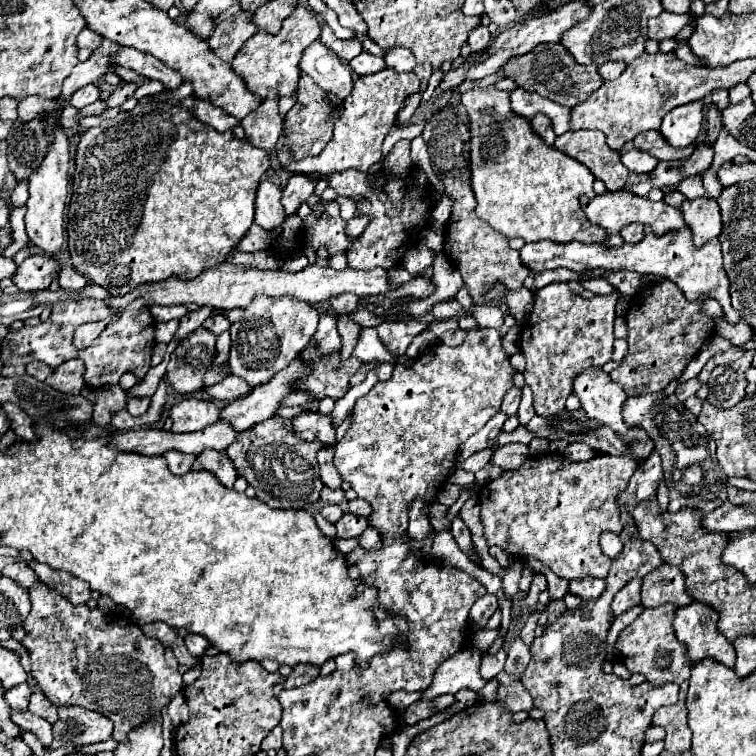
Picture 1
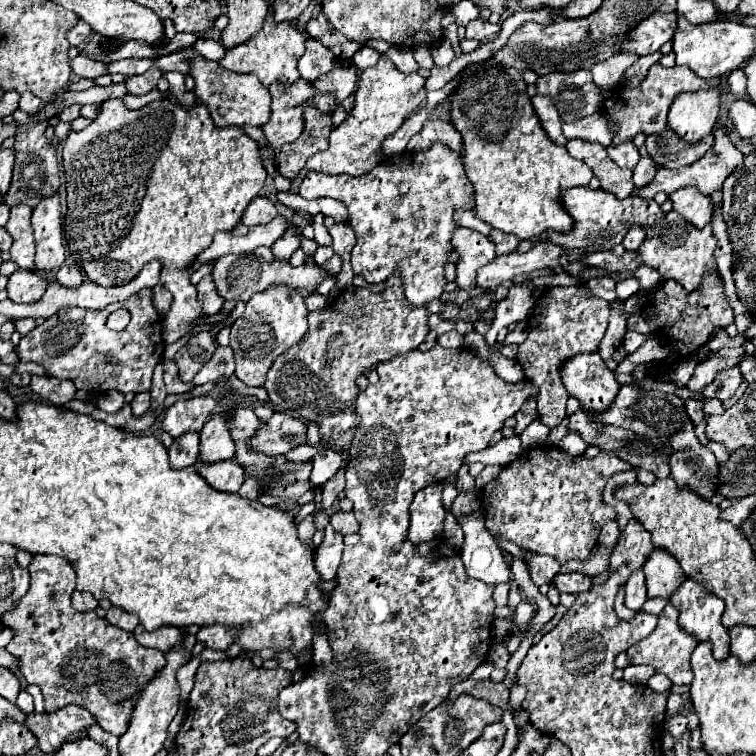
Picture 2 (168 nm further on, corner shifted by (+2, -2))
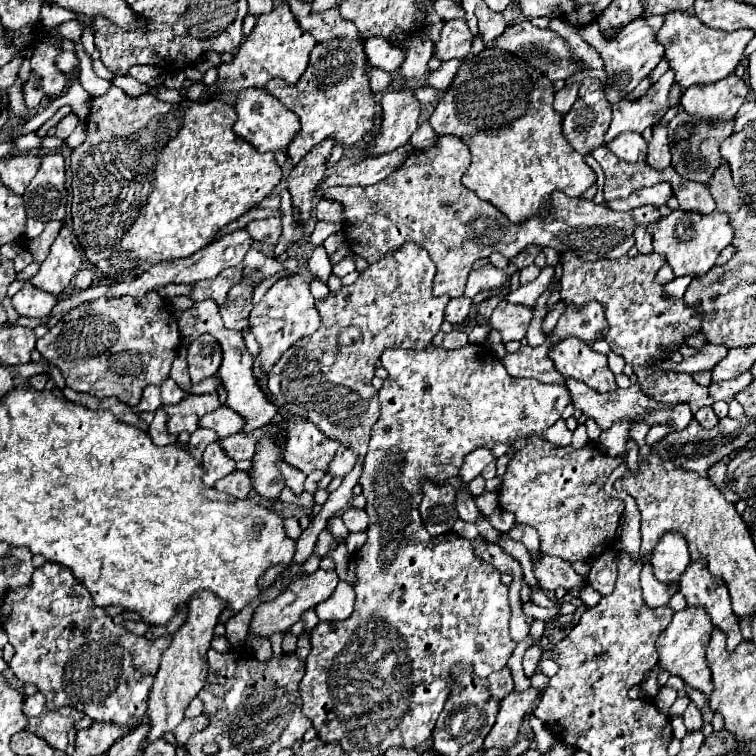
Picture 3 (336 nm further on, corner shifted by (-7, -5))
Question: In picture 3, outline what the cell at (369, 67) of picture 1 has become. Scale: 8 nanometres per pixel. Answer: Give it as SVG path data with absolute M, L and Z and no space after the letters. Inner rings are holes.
M370 37L366 41L368 63L388 73L394 73L396 69L400 69L400 65L404 63L404 55L406 55L404 49L396 47L392 41L386 41L382 37Z

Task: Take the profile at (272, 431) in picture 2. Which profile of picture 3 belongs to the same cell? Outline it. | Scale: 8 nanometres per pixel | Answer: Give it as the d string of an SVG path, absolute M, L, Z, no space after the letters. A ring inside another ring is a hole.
M266 425L262 429L256 429L254 433L250 435L244 435L244 433L236 433L232 437L226 437L220 441L220 447L222 451L234 459L234 461L240 461L240 459L250 459L254 457L254 451L256 451L256 437L260 437L260 433L272 433L272 425Z

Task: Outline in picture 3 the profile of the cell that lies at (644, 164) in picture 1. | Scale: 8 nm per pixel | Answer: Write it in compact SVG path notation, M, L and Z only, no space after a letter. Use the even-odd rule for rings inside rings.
M620 133L616 139L606 143L606 147L620 159L636 163L646 159L646 141L640 133Z

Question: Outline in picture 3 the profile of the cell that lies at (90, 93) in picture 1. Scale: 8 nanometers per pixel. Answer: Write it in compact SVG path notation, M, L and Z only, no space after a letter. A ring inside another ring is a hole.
M74 113L66 115L66 117L56 125L56 137L58 137L58 139L66 139L66 137L74 131L76 125L78 125L78 117L76 117Z

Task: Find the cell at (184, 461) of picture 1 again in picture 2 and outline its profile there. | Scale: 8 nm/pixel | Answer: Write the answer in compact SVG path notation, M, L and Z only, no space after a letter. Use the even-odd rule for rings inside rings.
M183 434L183 438L173 440L171 448L169 448L169 462L173 470L181 470L187 466L193 466L199 462L199 434Z

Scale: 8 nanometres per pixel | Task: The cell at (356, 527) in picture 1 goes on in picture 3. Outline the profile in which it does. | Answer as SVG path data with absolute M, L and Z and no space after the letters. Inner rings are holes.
M350 507L344 511L342 519L344 519L348 531L366 531L366 527L368 527L368 515L364 509Z

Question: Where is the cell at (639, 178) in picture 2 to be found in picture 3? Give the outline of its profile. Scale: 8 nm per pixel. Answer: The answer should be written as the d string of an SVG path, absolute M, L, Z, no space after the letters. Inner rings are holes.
M656 125L654 135L648 141L648 163L654 169L666 169L670 165L670 141L666 133L666 125Z

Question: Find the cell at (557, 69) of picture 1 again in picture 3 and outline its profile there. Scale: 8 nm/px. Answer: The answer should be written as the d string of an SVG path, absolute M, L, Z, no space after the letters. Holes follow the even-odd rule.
M584 79L578 99L572 105L572 109L568 111L568 115L564 117L564 137L568 139L568 143L580 153L580 155L592 155L594 149L604 145L604 135L608 131L612 119L612 109L604 97L604 85L600 81L592 81L592 79Z

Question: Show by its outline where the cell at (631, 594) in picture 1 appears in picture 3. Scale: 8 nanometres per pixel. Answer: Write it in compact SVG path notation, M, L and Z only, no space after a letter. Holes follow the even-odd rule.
M646 563L640 575L640 583L642 583L642 593L644 593L644 601L648 607L662 607L670 601L670 597L678 591L678 583L662 583L654 577L652 573L652 565Z

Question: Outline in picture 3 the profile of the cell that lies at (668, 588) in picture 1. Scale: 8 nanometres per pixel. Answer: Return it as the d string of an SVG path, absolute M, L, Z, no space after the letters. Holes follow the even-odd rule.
M676 531L664 533L652 551L650 563L658 581L676 583L680 579L680 573L684 573L690 563L690 551L684 537Z

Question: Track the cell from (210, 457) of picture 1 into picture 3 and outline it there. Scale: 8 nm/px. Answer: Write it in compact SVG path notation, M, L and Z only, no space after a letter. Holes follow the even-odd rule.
M234 471L230 475L226 475L224 479L218 479L214 489L218 491L226 491L238 499L246 499L248 493L252 491L252 479L246 471Z

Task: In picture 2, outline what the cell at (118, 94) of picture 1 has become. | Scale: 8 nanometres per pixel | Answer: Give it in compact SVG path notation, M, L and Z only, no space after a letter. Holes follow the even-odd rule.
M149 68L145 74L125 78L125 86L127 86L129 94L147 94L157 86L159 78L161 78L161 70L159 68Z

